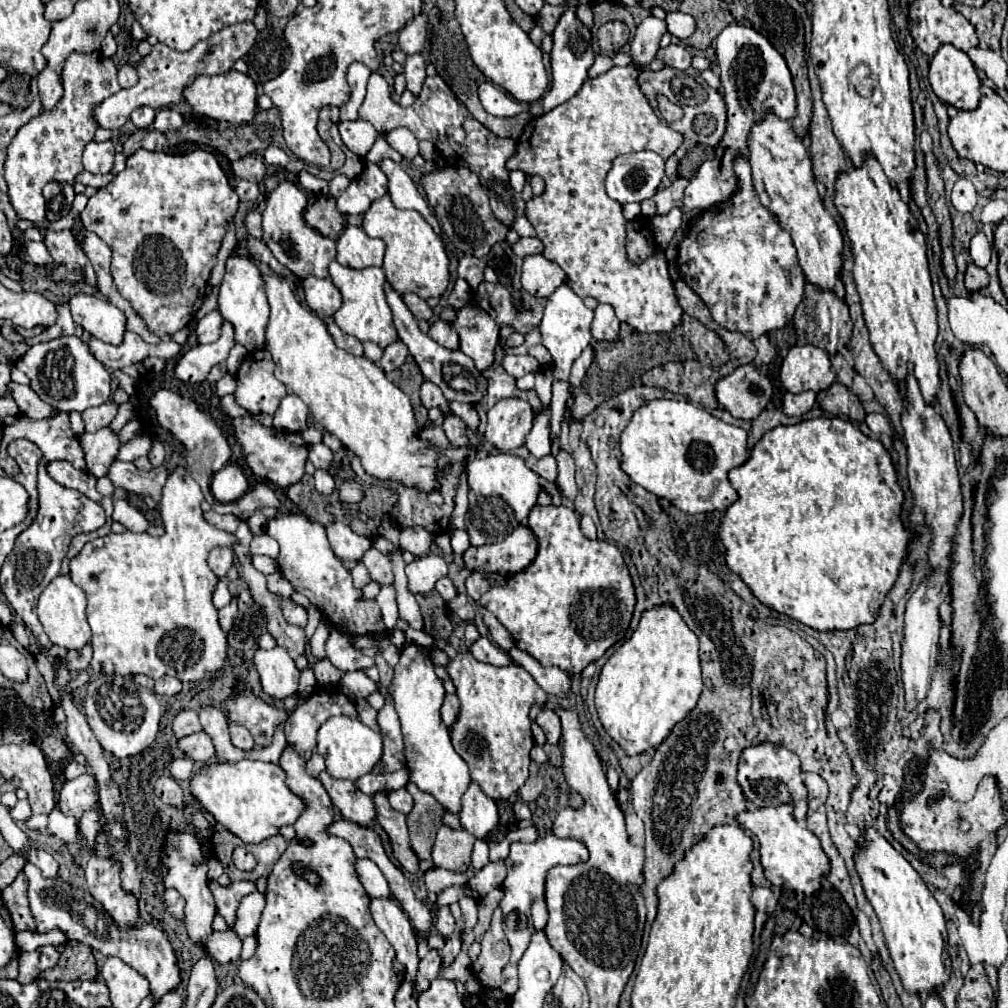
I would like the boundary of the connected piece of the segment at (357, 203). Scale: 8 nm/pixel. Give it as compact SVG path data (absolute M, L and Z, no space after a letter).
M367 162L359 178L351 180L349 188L337 198L337 210L343 216L367 212L375 198L387 194L387 176L373 162Z

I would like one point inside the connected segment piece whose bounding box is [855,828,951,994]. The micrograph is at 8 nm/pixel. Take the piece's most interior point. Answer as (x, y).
(912, 921)

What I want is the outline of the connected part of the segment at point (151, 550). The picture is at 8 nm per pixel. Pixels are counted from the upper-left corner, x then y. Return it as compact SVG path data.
M175 468L161 494L161 516L165 524L165 534L153 538L149 534L107 534L103 538L89 540L81 552L69 562L69 578L83 588L87 594L87 622L93 630L93 658L91 668L103 674L145 674L153 680L169 674L179 678L181 682L199 682L215 676L217 670L225 666L227 660L227 638L217 620L217 608L213 606L213 592L217 586L217 578L225 578L227 570L235 562L235 554L231 548L217 546L233 546L237 542L235 534L217 530L209 522L205 522L201 512L203 494L199 484L187 474L183 468Z

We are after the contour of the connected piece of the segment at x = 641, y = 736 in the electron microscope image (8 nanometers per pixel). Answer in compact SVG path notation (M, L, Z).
M661 604L643 612L639 626L631 634L631 638L625 640L605 662L597 682L595 706L607 734L619 746L623 746L629 756L637 756L647 748L657 748L667 738L675 722L683 720L695 708L701 690L703 680L699 662L699 640L671 604Z

